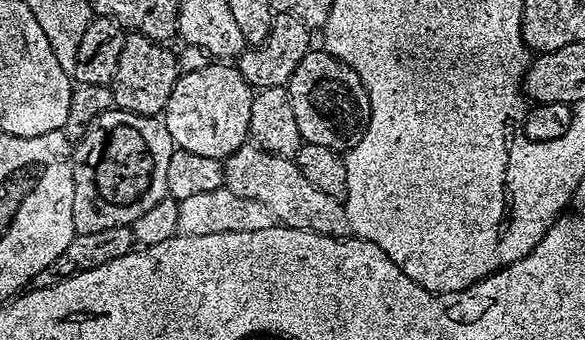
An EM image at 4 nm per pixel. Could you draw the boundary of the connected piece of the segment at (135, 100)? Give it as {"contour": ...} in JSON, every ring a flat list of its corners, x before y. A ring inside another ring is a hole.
{"contour":[[128,33,112,88,112,102,121,111,159,116,170,101,170,93,182,72,175,50,139,33]]}

